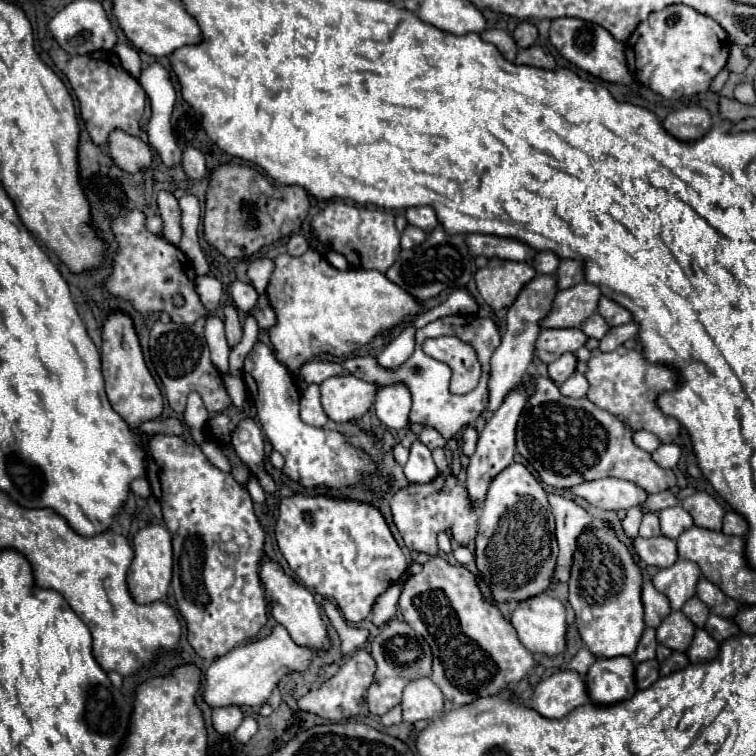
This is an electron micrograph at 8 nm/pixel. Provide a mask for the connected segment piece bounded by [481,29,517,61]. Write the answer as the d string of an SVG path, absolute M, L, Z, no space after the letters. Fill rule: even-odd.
M489 29L489 31L481 33L481 39L487 41L487 43L493 43L507 61L515 61L517 45L515 45L515 41L513 41L513 37L509 33L505 33L501 29Z

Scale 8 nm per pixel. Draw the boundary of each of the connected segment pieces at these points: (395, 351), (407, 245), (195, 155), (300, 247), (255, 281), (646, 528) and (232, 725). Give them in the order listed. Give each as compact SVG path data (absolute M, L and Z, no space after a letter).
M407 325L377 357L377 363L383 369L399 369L415 349L415 325Z
M409 225L401 235L401 249L413 249L413 247L421 245L421 241L425 241L425 231Z
M185 147L183 157L181 157L181 167L183 167L183 171L189 179L203 179L205 173L207 173L205 157L195 147Z
M291 235L289 243L287 243L287 253L289 253L289 255L299 257L299 255L303 255L307 249L309 249L309 243L307 243L307 239L305 239L303 235Z
M255 259L249 263L247 277L259 295L265 293L265 287L267 287L271 273L273 273L273 261L271 259Z
M645 513L643 519L641 519L641 527L639 527L639 535L641 537L657 537L661 535L661 529L659 529L659 517L655 513Z
M217 707L213 709L213 727L219 735L233 733L243 721L243 713L239 707Z

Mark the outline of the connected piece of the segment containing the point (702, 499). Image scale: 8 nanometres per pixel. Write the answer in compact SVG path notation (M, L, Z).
M693 493L683 503L683 509L693 517L693 523L703 529L721 531L723 507L709 493Z

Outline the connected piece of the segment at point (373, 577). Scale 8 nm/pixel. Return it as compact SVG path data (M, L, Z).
M317 495L287 497L279 505L275 537L279 543L279 551L287 559L287 563L289 563L291 571L297 575L297 579L309 591L315 591L327 599L333 599L339 605L339 609L343 611L345 621L351 621L355 625L369 617L375 599L383 591L387 591L393 583L397 583L409 567L401 547L397 545L395 537L389 531L389 525L385 523L383 515L367 503L335 501L335 499L317 497Z

